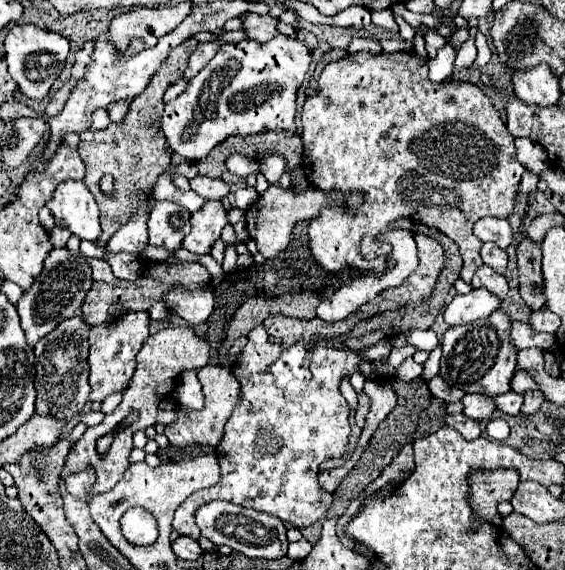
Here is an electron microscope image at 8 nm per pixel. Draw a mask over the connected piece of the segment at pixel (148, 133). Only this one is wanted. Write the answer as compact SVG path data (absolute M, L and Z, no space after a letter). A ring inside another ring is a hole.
M190 38L171 51L165 61L165 67L161 65L161 69L157 69L157 73L149 81L149 87L145 87L145 91L139 93L131 101L123 123L111 123L103 131L85 131L79 135L79 139L81 139L79 155L87 167L85 183L87 183L89 191L95 195L99 211L101 211L103 233L101 233L97 245L105 245L111 239L111 235L121 225L125 225L129 221L133 209L139 203L147 203L157 175L161 171L165 171L165 167L171 163L171 153L169 153L169 145L165 141L165 135L159 127L153 125L153 121L159 119L163 113L163 93L167 91L169 85L173 85L177 79L183 77L189 57L197 45L198 41L195 38ZM103 175L113 177L113 193L111 195L105 195L99 187L99 181Z

